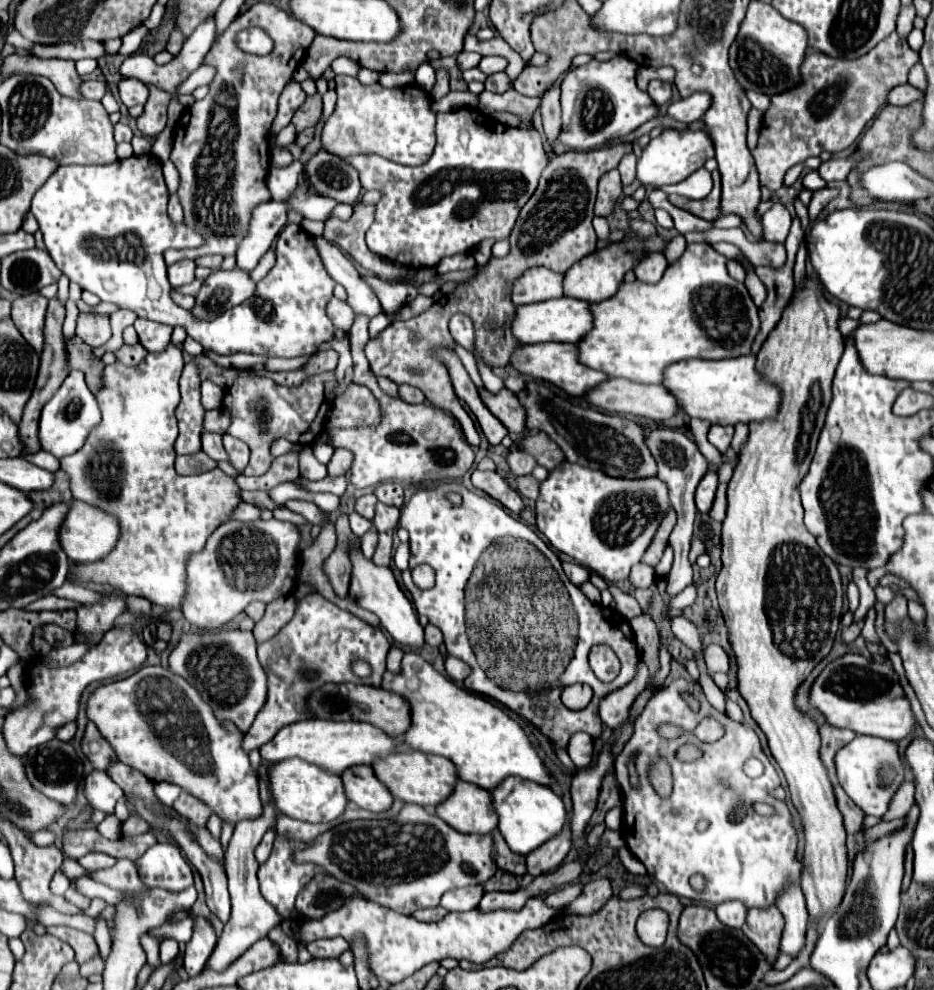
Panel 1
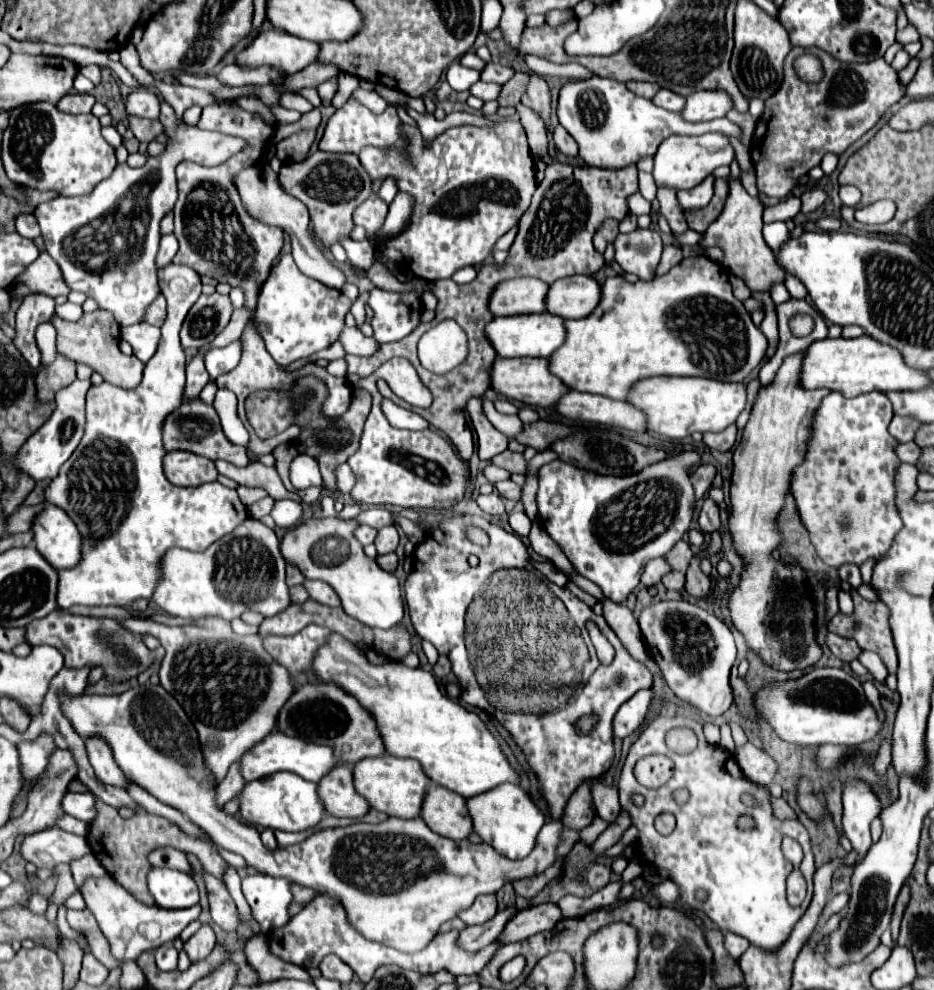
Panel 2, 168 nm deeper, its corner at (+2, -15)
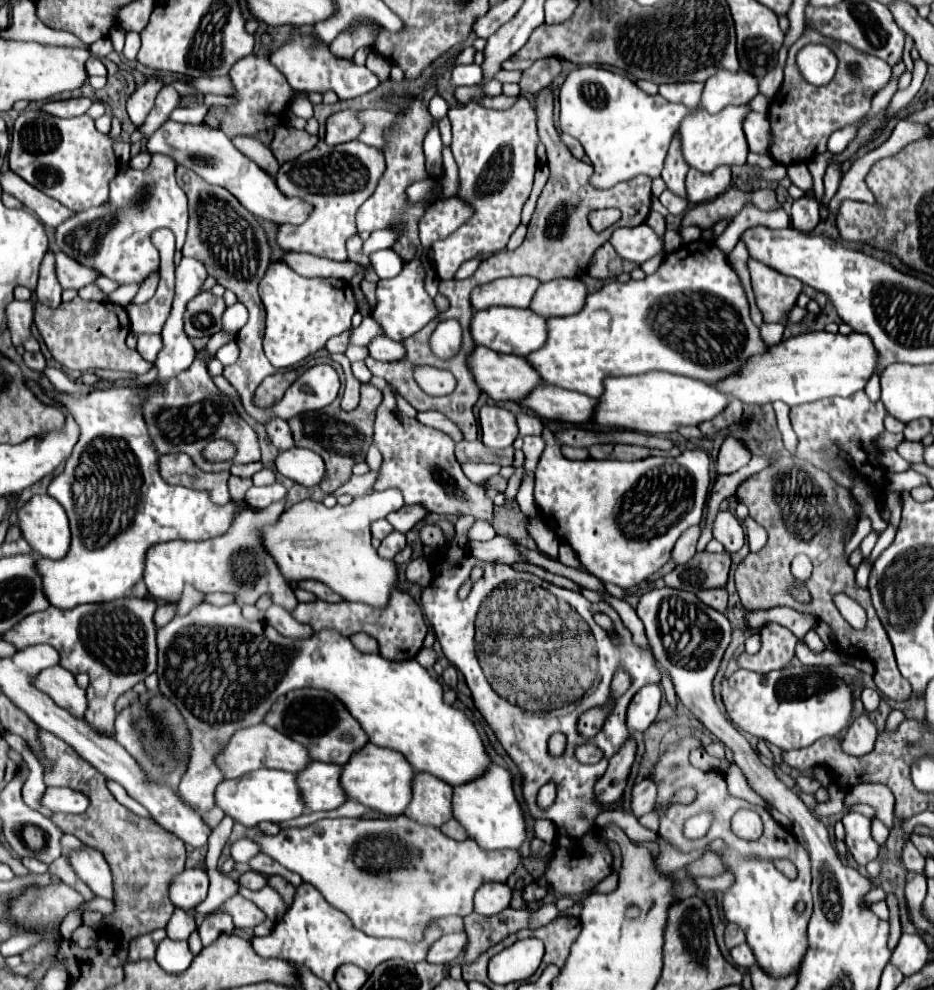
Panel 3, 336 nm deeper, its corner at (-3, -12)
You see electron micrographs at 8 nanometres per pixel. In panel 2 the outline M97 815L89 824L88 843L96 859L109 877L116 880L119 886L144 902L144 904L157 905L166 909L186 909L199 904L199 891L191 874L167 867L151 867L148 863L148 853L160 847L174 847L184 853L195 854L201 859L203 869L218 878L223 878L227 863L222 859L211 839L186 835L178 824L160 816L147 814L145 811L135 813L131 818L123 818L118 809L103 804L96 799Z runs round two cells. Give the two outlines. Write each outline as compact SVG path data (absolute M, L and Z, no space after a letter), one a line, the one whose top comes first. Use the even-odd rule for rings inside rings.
M96 799L97 815L95 820L89 824L88 843L96 859L99 860L104 869L107 869L109 877L116 880L119 886L144 902L144 904L155 905L152 895L147 888L147 872L151 864L148 863L148 853L160 847L174 847L184 853L195 854L201 859L203 869L218 878L223 878L227 863L222 859L211 839L186 835L178 824L160 816L147 814L145 811L135 813L131 818L123 818L118 814L118 809L103 804Z
M150 867L147 888L154 903L166 909L186 909L199 904L199 891L191 874L167 867Z

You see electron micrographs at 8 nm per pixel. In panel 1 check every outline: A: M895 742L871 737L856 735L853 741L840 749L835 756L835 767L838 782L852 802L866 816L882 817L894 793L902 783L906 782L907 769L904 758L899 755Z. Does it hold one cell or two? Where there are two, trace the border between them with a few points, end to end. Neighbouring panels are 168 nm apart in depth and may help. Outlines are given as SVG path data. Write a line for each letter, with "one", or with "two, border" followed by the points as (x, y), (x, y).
A: one

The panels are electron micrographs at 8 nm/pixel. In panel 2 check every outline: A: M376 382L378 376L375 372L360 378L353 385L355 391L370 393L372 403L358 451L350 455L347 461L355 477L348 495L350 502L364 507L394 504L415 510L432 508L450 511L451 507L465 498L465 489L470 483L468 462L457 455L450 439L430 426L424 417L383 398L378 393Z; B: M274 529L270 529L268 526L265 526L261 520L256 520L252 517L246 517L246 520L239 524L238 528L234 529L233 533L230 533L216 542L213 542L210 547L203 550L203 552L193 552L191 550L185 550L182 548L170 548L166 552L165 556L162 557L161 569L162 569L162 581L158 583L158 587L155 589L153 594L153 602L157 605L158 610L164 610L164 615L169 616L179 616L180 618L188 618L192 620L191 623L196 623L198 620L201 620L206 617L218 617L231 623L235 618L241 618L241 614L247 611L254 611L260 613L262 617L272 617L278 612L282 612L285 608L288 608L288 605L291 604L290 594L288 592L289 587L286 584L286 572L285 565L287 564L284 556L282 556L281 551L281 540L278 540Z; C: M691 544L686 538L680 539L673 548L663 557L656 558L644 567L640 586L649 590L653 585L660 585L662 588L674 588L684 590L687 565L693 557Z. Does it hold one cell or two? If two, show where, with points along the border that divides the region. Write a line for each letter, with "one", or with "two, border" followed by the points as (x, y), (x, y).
A: two, border (383, 398), (380, 401), (381, 411), (394, 427), (417, 430), (430, 426)
B: one
C: two, border (663, 557), (668, 565), (668, 571), (661, 577), (660, 584)

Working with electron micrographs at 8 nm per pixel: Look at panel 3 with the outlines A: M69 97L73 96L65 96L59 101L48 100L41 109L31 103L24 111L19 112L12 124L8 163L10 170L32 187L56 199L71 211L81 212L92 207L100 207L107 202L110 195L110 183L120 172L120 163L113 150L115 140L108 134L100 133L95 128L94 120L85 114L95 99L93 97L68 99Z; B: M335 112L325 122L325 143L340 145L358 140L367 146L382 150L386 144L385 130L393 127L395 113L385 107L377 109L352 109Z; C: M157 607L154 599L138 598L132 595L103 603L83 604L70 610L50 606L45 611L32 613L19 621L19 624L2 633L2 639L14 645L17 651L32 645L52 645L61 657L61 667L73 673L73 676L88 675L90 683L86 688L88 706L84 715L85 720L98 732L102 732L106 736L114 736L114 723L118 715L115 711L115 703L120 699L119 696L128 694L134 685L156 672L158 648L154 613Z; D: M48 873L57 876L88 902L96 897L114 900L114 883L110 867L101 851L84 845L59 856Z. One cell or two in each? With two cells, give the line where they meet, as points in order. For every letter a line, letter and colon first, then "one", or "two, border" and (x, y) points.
A: two, border (41, 109), (59, 117), (85, 115)
B: two, border (358, 109), (356, 117), (361, 123), (358, 139)
C: one
D: two, border (63, 854), (72, 870), (96, 896)

